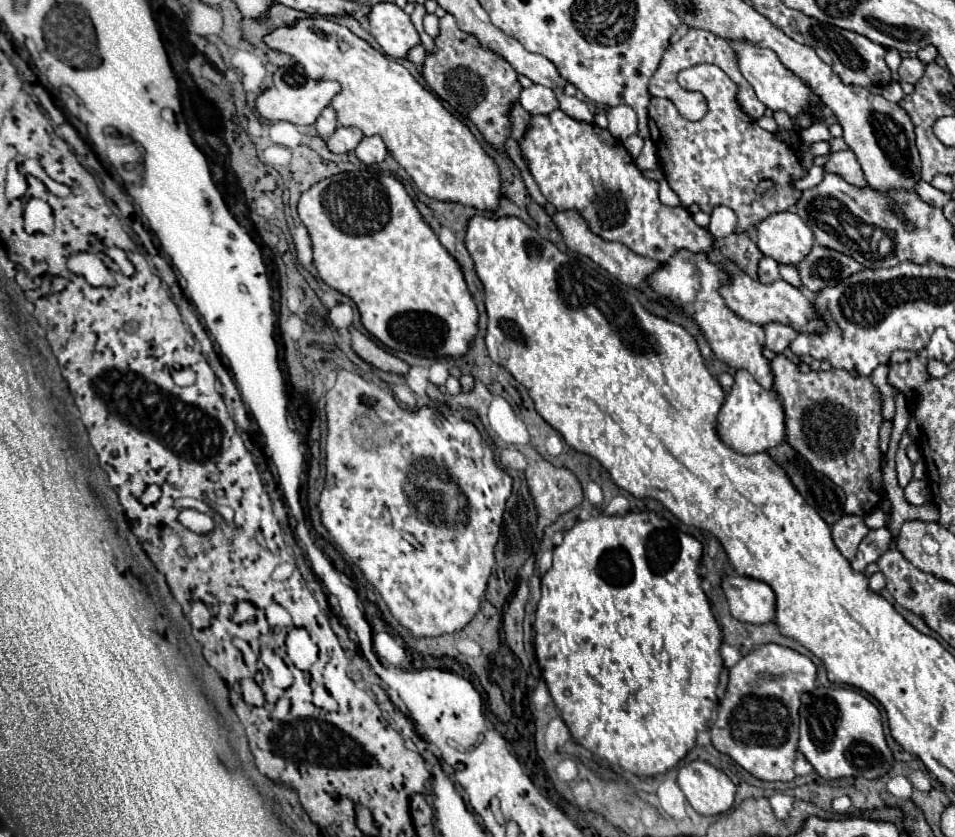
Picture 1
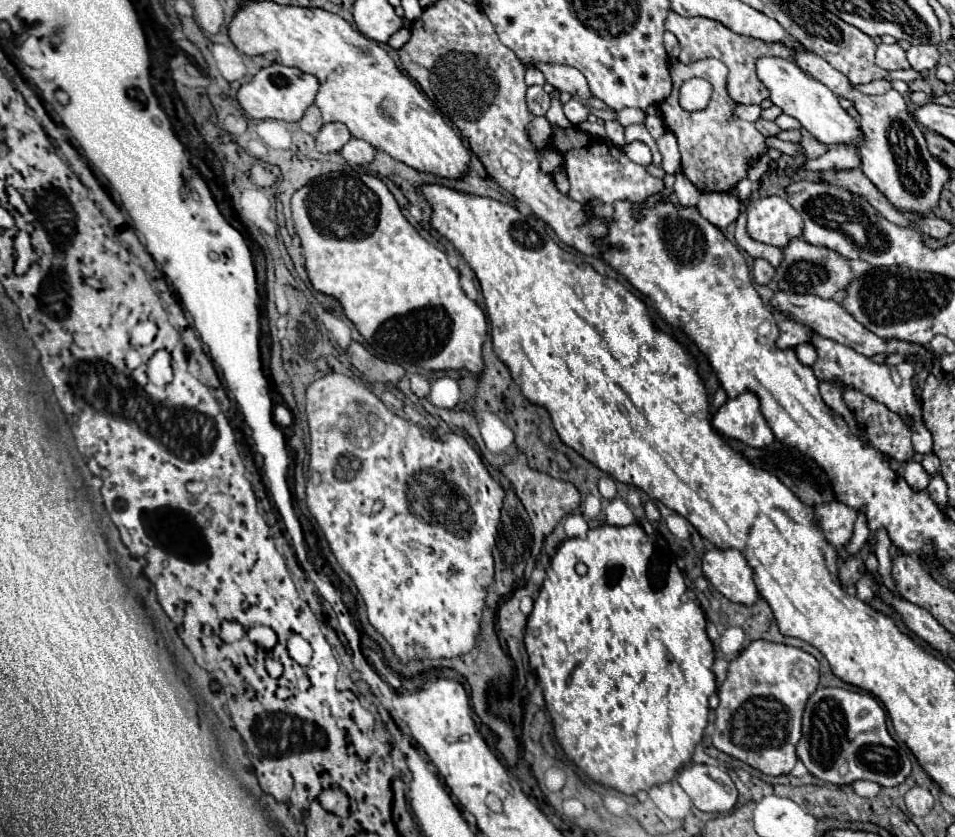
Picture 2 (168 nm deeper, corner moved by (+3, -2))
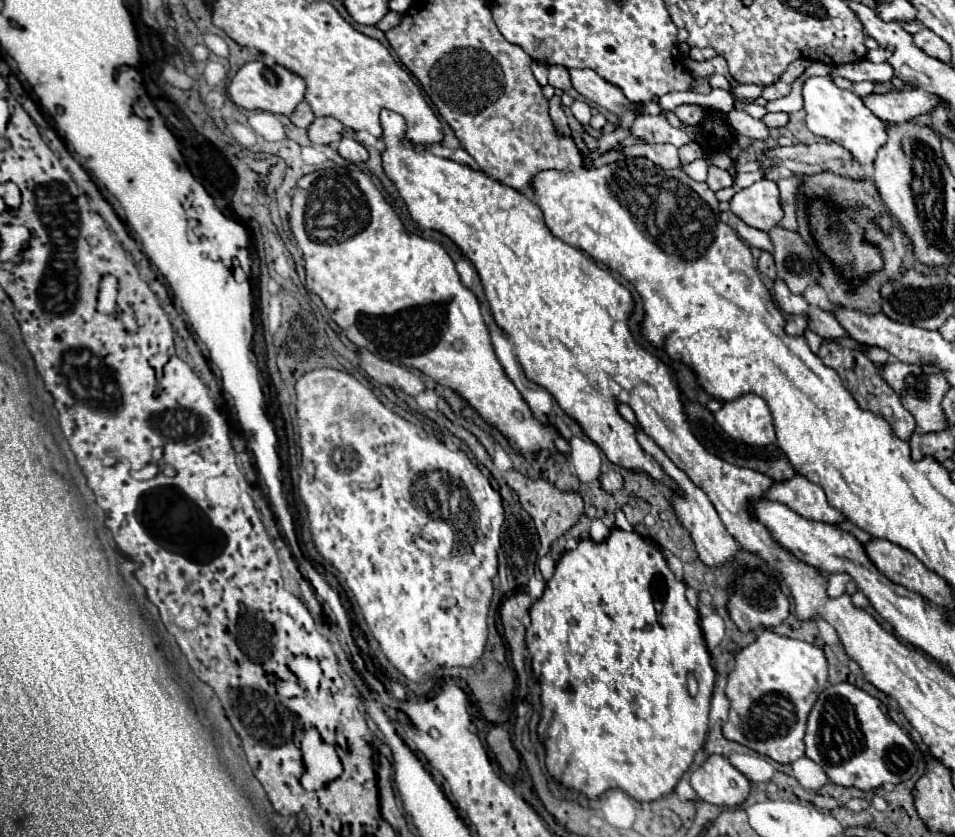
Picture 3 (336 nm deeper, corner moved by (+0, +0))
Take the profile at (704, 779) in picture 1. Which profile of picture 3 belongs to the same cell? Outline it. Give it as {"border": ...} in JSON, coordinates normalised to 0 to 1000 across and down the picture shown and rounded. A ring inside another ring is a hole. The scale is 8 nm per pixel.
{"border":[[[742,902],[740,909],[724,924],[724,940],[738,959],[770,964],[782,955],[786,935],[759,904]]]}

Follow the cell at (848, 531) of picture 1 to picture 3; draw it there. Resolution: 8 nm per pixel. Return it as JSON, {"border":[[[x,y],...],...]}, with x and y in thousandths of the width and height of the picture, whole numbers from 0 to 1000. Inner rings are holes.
{"border":[[[832,568],[822,577],[812,577],[803,587],[803,596],[814,596],[816,601],[830,606],[830,611],[835,611],[835,615],[843,615],[843,620],[855,620],[868,627],[887,622],[881,611],[868,606],[864,587],[841,568]]]}

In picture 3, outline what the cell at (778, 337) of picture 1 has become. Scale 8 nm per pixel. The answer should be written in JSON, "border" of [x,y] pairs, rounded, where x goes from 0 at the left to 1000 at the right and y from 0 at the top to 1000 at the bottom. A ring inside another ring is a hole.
{"border":[[[824,376],[824,388],[822,388],[822,398],[824,400],[841,400],[841,395],[845,393],[845,381],[839,376]]]}

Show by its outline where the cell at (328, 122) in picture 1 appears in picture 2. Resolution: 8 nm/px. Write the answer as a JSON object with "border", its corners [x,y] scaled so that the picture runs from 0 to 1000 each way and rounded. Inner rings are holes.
{"border":[[[325,125],[325,128],[320,130],[320,135],[318,135],[318,140],[312,145],[312,149],[314,149],[314,154],[316,154],[318,159],[331,161],[333,154],[339,149],[339,145],[337,145],[337,140],[335,140],[335,135],[333,135],[333,128],[331,128],[331,125]]]}

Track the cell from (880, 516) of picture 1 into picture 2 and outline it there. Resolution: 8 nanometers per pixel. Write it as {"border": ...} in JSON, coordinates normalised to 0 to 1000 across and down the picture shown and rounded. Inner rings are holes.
{"border":[[[921,632],[921,634],[917,634],[915,637],[915,642],[917,642],[917,665],[919,665],[919,682],[921,682],[921,687],[926,689],[926,697],[928,697],[928,701],[934,706],[934,708],[938,708],[938,704],[936,704],[936,697],[934,697],[934,689],[932,689],[932,673],[934,673],[934,665],[932,665],[932,644],[930,644],[930,637],[926,634],[926,632]]]}

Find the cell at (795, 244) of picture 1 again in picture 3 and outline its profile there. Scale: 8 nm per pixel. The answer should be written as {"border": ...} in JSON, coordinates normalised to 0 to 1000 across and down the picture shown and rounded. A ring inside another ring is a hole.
{"border":[[[797,214],[786,223],[772,228],[765,238],[765,252],[784,271],[805,278],[820,262],[814,219]]]}

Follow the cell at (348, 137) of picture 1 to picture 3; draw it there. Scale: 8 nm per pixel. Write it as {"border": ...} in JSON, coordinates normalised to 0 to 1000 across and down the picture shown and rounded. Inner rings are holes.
{"border":[[[332,140],[321,157],[330,173],[347,173],[361,161],[361,152],[351,140]]]}

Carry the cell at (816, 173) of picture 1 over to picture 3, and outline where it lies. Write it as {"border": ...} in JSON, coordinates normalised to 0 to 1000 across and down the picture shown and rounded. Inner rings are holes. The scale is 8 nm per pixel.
{"border":[[[772,266],[772,278],[784,295],[793,295],[793,297],[799,297],[799,300],[805,300],[805,302],[809,300],[809,290],[799,276],[793,276],[793,274],[788,274],[780,266]]]}

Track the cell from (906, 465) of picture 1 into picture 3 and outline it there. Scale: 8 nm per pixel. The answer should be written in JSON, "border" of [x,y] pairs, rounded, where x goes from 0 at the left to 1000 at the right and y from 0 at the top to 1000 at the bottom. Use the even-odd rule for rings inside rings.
{"border":[[[862,407],[860,410],[860,417],[858,417],[858,427],[860,431],[866,436],[866,438],[872,438],[879,448],[879,453],[885,458],[885,465],[893,472],[893,477],[897,477],[899,486],[906,489],[906,491],[912,491],[914,496],[927,501],[933,510],[935,510],[935,517],[941,522],[941,524],[948,524],[952,527],[956,515],[958,515],[958,501],[954,498],[954,493],[943,484],[941,479],[941,472],[923,453],[920,448],[920,441],[914,431],[910,431],[902,419],[891,419],[891,417],[885,417],[883,412],[879,412],[876,407]]]}

